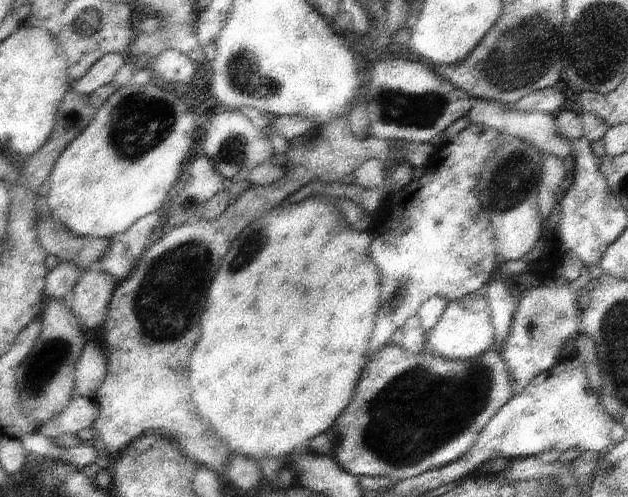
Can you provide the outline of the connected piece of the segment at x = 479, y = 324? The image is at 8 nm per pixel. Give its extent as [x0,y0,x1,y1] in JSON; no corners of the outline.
[425,292,495,360]

